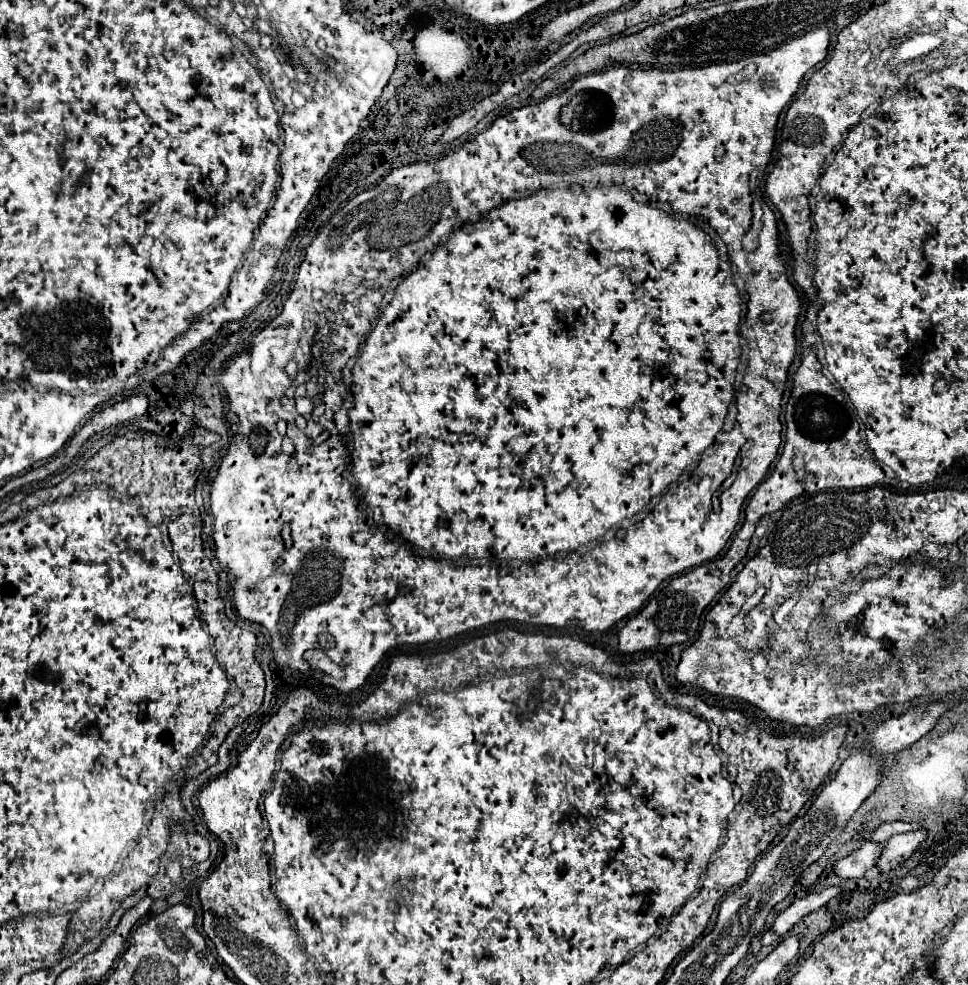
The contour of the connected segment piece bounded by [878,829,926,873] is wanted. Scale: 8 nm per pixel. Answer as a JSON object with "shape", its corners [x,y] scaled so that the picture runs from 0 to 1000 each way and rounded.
{"shape":[[[948,842],[948,844],[940,844],[940,846],[932,846],[932,848],[924,848],[919,854],[915,854],[915,862],[907,872],[907,880],[911,884],[919,884],[930,880],[936,872],[940,872],[940,868],[952,858],[952,854],[957,852],[957,844]]]}

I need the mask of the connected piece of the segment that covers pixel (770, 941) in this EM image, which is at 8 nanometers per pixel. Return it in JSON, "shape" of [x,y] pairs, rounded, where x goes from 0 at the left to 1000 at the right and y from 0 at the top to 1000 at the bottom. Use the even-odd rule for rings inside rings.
{"shape":[[[855,901],[855,903],[851,903],[849,907],[835,909],[835,911],[826,913],[826,915],[820,915],[814,923],[810,923],[810,925],[802,931],[798,943],[793,943],[793,945],[787,949],[787,959],[802,959],[831,929],[835,929],[835,927],[851,921],[851,919],[853,919],[857,913],[862,913],[866,907],[868,907],[868,901]]]}

